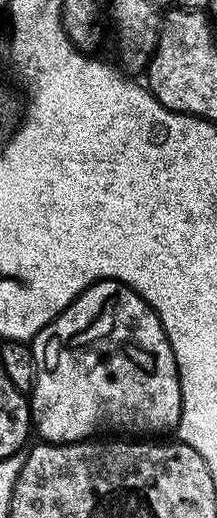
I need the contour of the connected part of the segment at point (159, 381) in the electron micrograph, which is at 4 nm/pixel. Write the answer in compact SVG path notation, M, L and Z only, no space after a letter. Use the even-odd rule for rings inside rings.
M97 281L86 292L79 293L38 335L31 341L32 358L36 364L36 382L32 384L30 394L30 408L32 410L32 423L35 432L40 432L45 442L63 443L66 441L83 441L95 438L103 429L121 429L124 435L156 435L164 433L167 429L175 430L180 423L180 376L176 370L174 351L166 339L166 331L158 319L158 315L142 300L137 293L121 281Z

